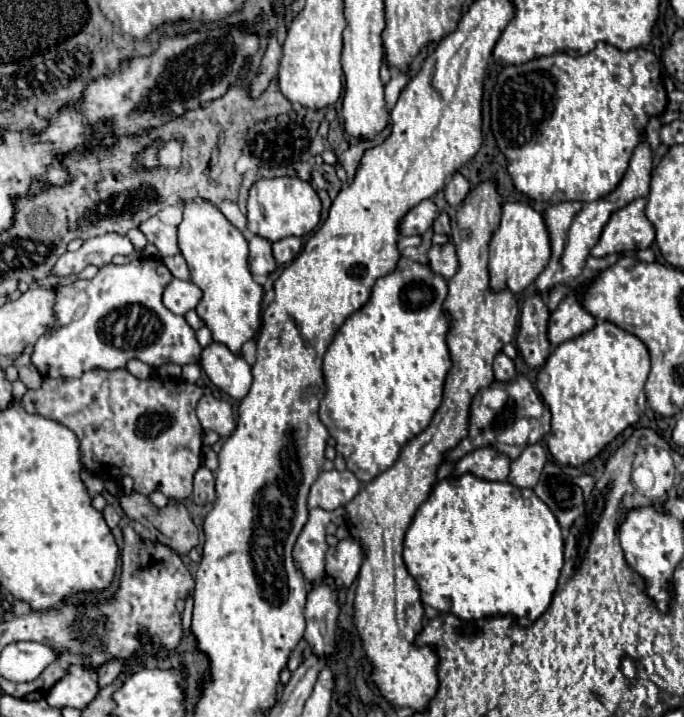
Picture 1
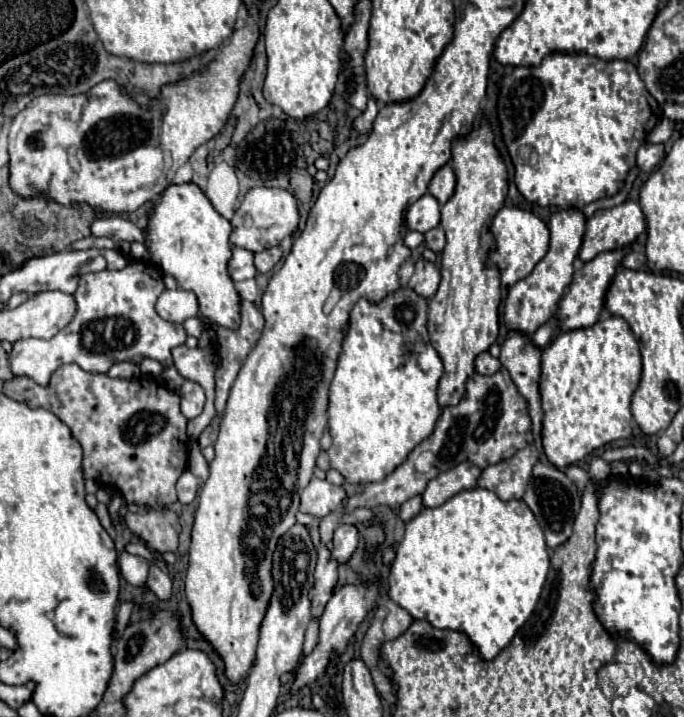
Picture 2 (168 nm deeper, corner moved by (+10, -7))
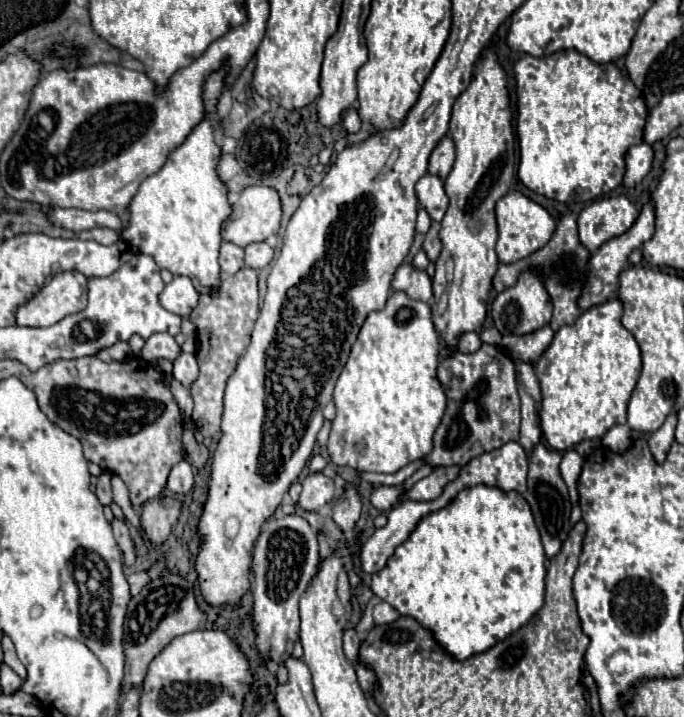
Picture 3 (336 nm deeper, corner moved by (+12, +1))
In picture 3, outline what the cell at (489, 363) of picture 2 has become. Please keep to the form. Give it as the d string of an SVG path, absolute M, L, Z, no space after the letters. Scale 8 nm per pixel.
M464 332L460 338L458 338L458 350L464 352L464 354L470 354L470 352L476 352L480 348L480 338L476 332Z

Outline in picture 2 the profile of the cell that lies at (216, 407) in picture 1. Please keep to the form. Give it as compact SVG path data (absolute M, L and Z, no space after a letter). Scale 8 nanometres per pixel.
M186 380L180 388L180 398L182 398L182 414L192 420L196 416L202 414L202 408L204 408L204 390L202 386L198 386L196 382L190 382Z

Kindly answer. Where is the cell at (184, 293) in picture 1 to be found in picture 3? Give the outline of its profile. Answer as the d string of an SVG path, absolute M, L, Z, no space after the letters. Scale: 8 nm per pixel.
M174 276L174 280L160 294L160 304L178 316L188 316L198 306L198 292L188 276Z

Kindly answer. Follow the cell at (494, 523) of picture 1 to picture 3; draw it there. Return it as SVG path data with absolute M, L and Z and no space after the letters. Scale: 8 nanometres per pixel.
M478 484L464 488L446 508L418 522L410 538L388 558L388 564L372 574L372 592L402 616L416 618L454 660L466 660L534 620L544 604L544 562L540 532L536 530L528 502L514 490L504 492Z

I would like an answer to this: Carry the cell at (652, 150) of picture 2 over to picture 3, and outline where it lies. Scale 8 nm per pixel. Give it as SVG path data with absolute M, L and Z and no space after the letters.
M640 144L640 146L632 146L632 150L628 150L626 154L626 172L624 172L624 180L622 184L626 188L638 184L650 170L652 166L652 146L650 144Z

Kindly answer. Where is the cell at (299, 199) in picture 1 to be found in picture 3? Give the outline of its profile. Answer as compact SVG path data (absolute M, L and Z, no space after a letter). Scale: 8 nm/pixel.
M248 186L240 194L238 202L232 206L230 218L224 222L222 238L236 246L242 246L242 248L252 242L262 242L278 232L280 218L282 218L282 208L280 208L280 198L278 198L276 190L266 188L266 186Z

